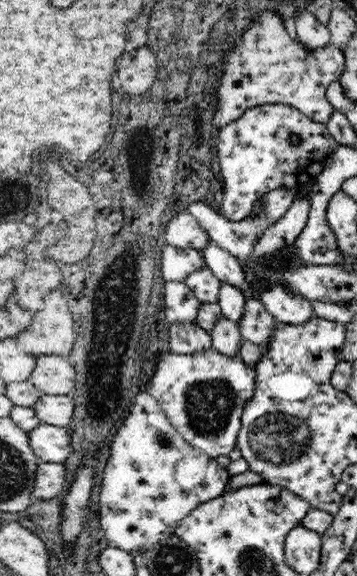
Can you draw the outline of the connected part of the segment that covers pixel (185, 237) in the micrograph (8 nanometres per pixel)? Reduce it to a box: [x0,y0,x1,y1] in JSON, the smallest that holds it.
[164,211,212,249]

